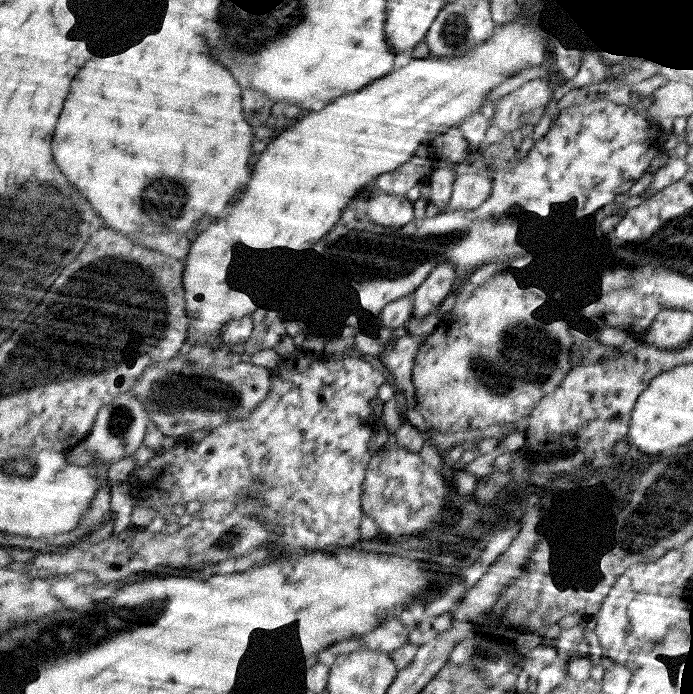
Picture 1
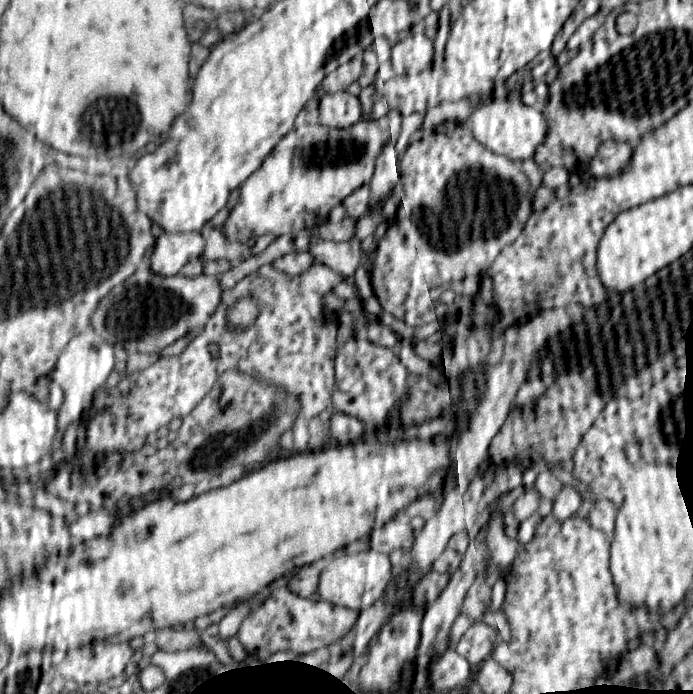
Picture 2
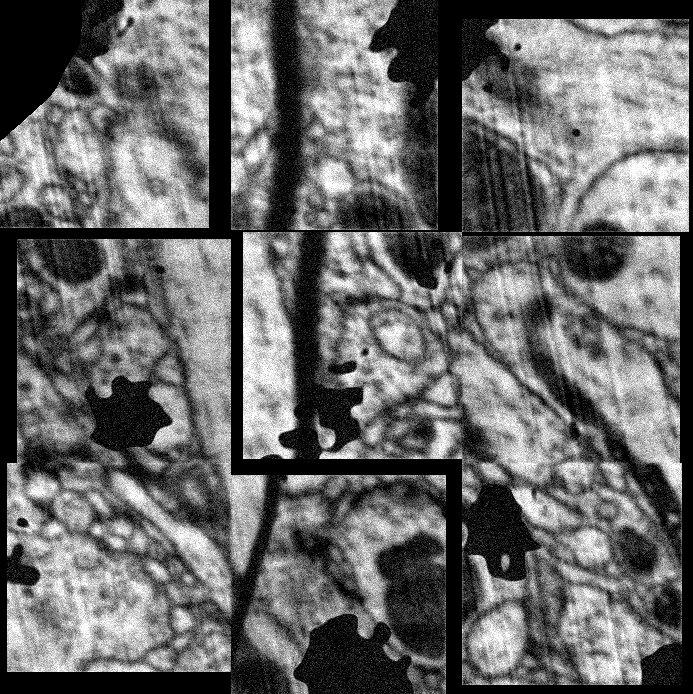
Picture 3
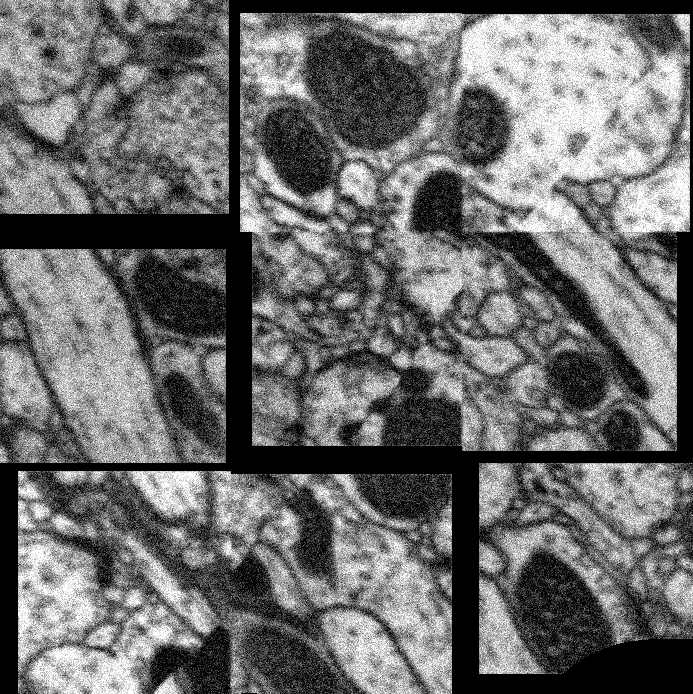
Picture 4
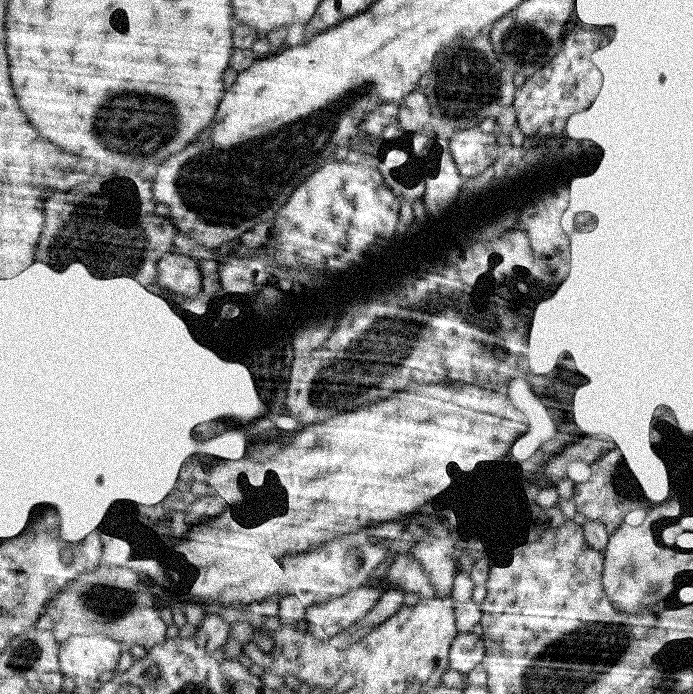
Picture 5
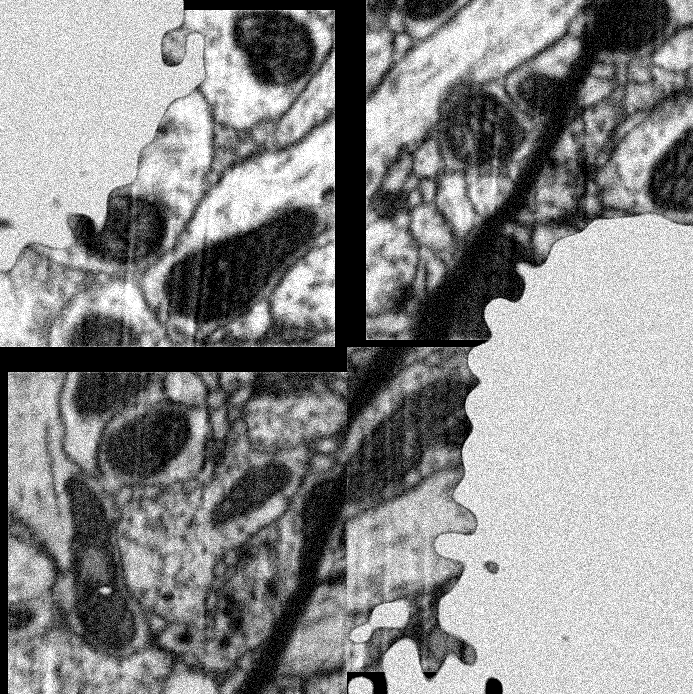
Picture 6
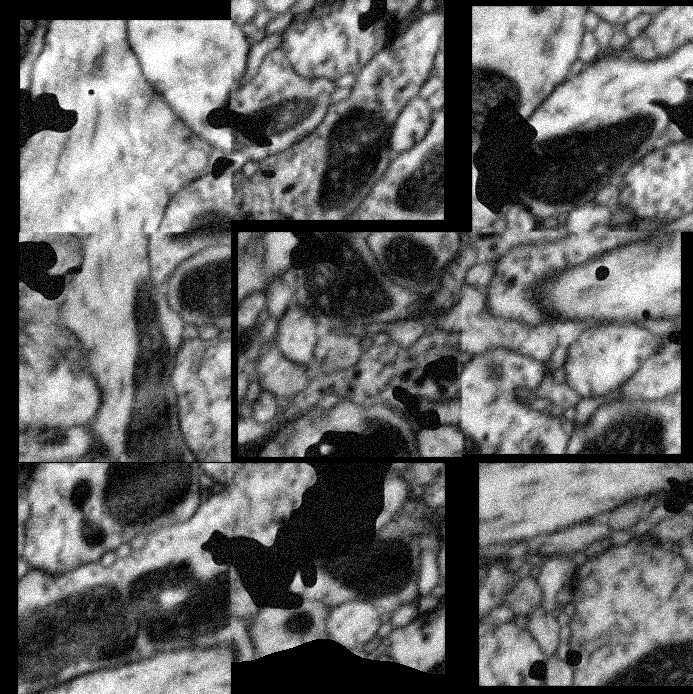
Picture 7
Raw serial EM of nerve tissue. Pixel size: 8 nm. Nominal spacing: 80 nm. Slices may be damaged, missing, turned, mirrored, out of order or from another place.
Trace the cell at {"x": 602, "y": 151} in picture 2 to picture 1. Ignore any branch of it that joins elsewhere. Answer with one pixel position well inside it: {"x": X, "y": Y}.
{"x": 671, "y": 329}

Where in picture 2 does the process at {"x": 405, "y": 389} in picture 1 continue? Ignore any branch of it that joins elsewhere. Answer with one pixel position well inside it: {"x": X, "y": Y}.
{"x": 345, "y": 258}

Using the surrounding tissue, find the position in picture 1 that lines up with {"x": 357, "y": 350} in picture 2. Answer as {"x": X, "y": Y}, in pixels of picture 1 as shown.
{"x": 384, "y": 452}

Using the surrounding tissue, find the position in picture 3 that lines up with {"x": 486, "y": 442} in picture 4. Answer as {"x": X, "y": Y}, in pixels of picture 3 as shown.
{"x": 532, "y": 596}

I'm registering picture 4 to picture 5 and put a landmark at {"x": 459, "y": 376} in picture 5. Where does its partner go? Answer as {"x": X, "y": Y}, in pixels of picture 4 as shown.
{"x": 228, "y": 499}

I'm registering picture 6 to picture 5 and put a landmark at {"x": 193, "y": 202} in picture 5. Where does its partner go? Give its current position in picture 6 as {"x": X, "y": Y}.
{"x": 185, "y": 300}

